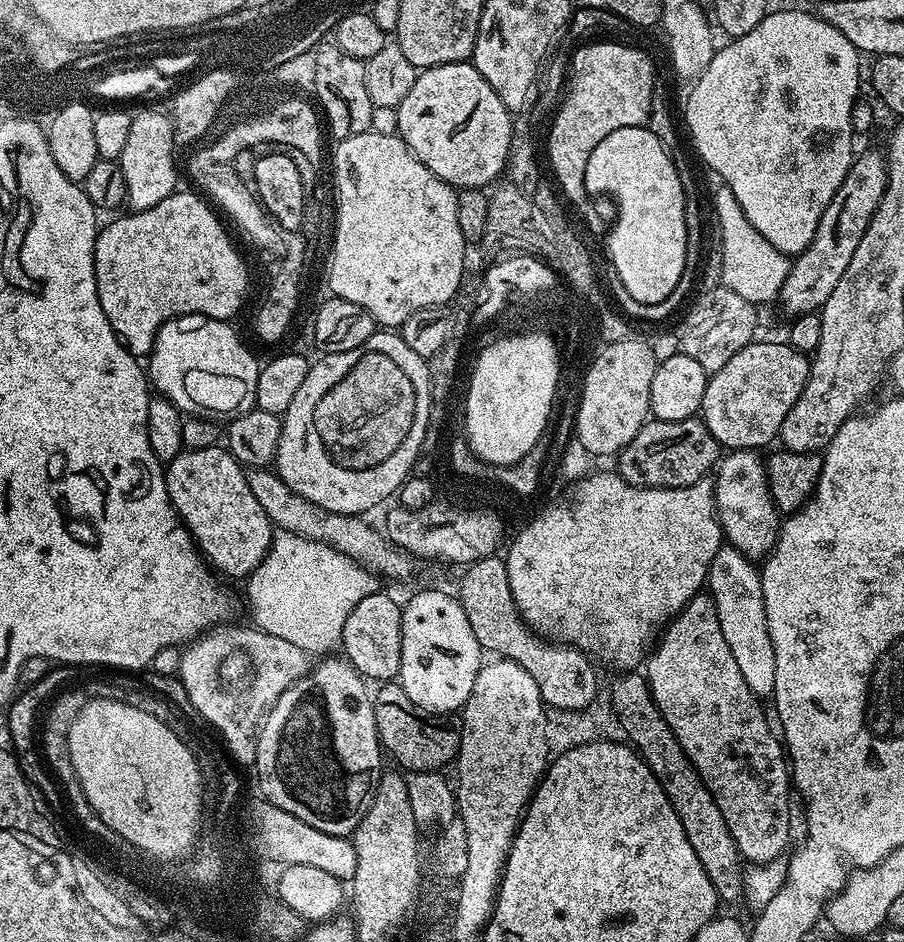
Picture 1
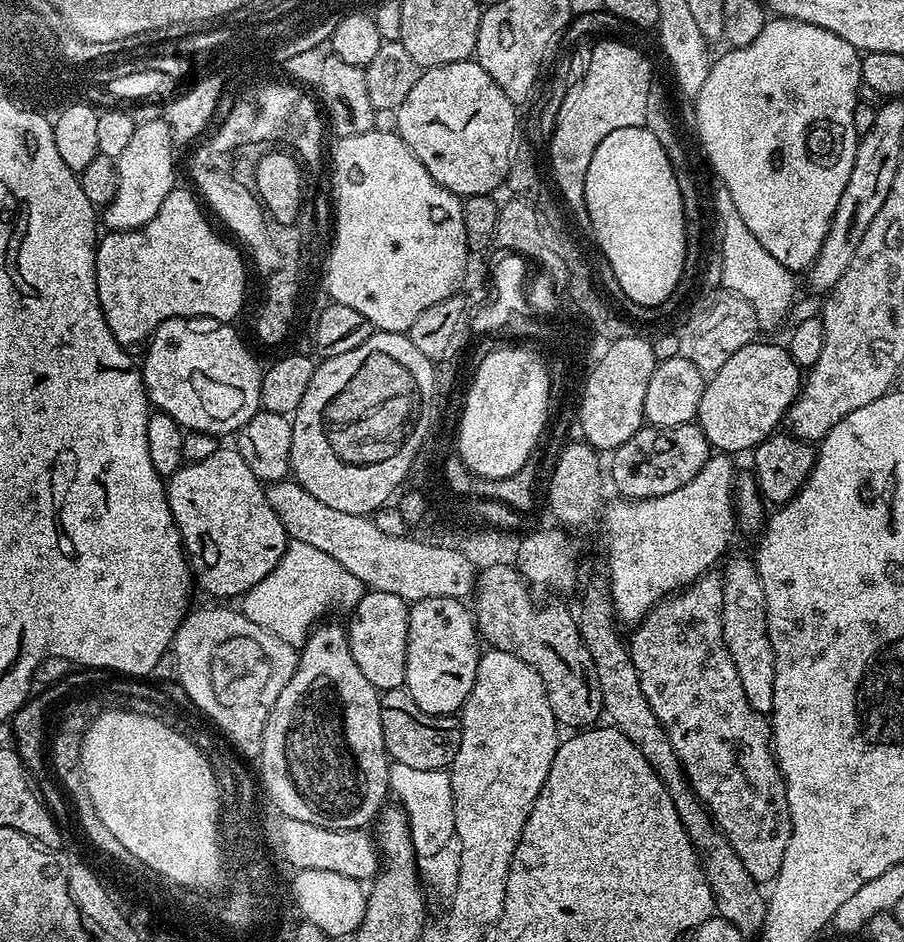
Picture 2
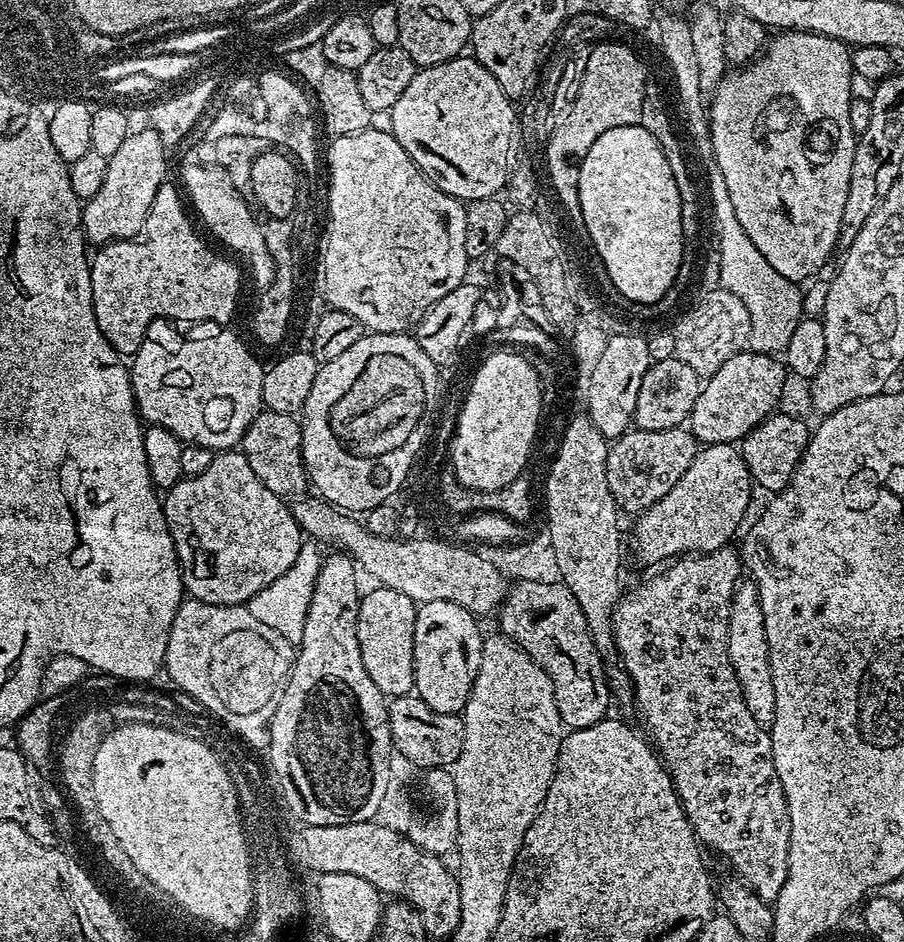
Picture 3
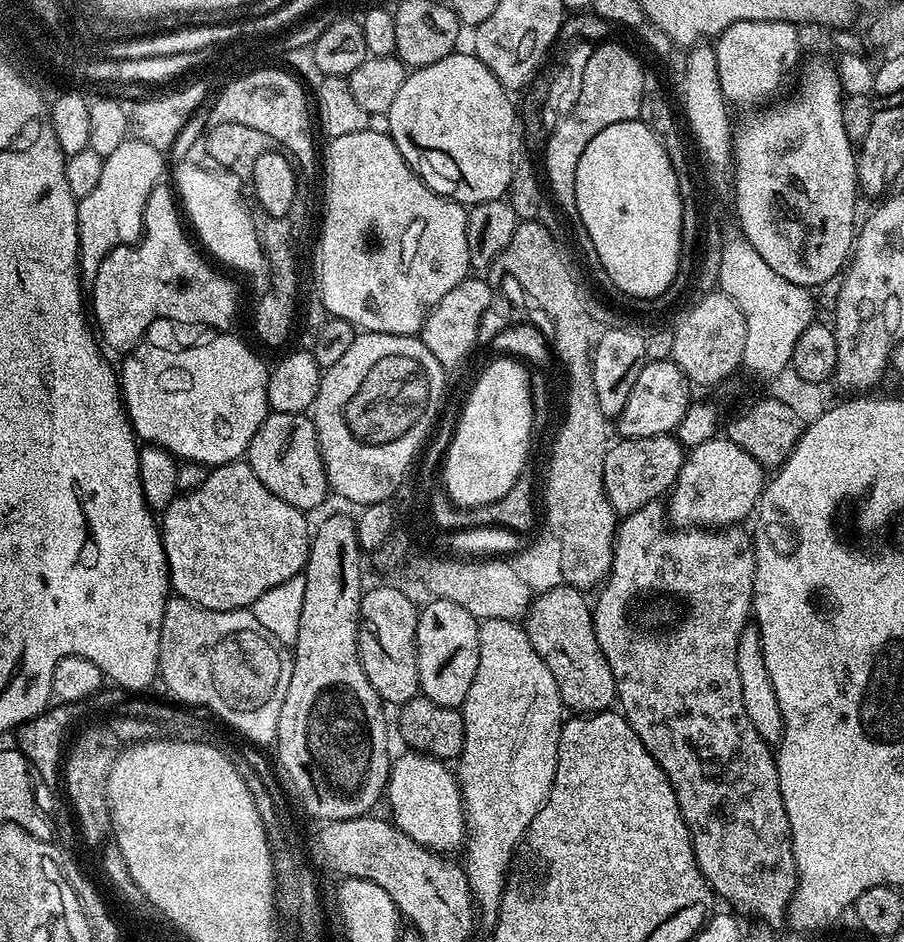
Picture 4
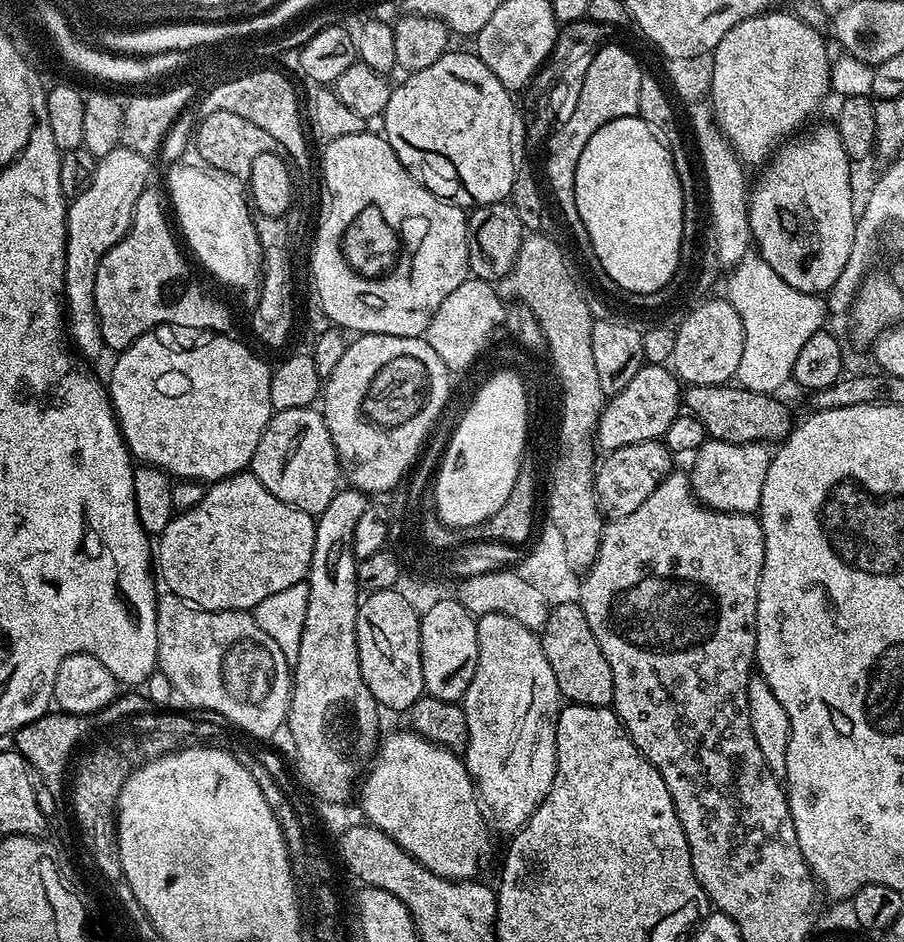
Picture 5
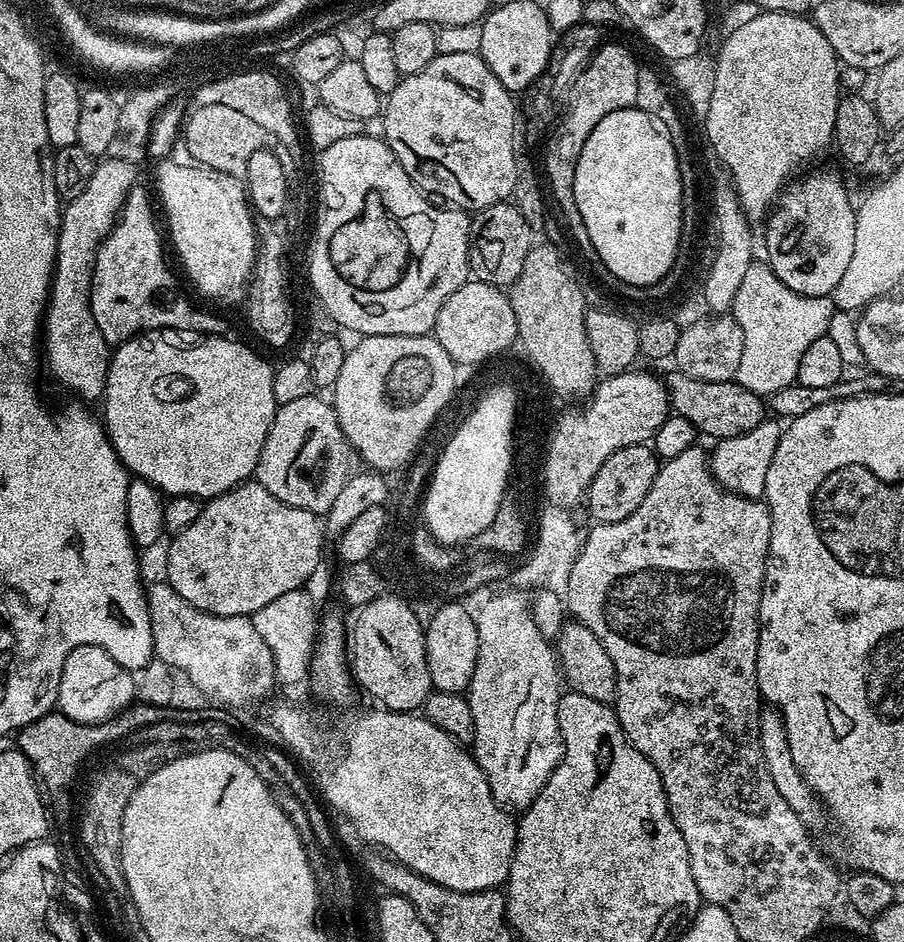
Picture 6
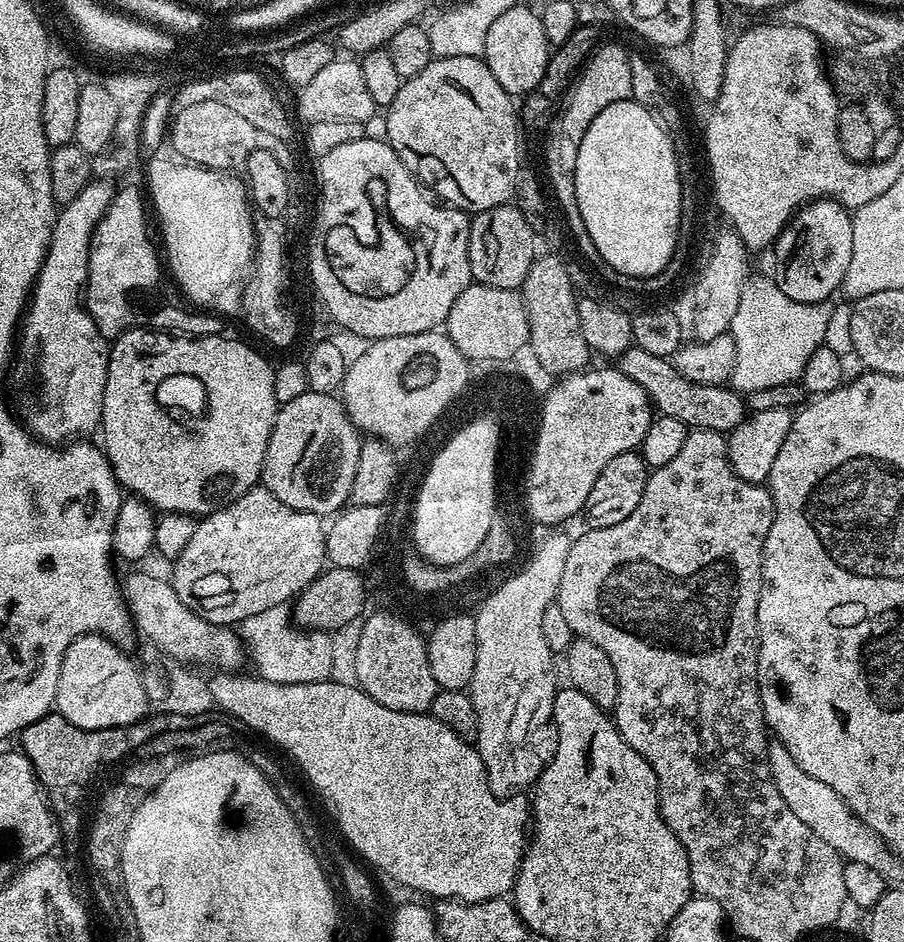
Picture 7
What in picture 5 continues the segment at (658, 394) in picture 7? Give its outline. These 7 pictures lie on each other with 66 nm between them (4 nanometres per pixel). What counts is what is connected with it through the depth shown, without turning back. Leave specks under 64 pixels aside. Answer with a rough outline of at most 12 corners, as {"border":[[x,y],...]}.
{"border":[[693,384],[682,404],[711,439],[780,442],[794,427],[783,399]]}

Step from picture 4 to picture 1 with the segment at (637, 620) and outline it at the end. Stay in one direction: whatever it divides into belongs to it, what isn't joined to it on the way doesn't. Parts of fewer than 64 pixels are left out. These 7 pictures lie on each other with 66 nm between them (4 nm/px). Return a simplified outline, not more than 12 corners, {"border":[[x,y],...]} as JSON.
{"border":[[697,594],[646,679],[741,857],[788,844],[790,765]]}

